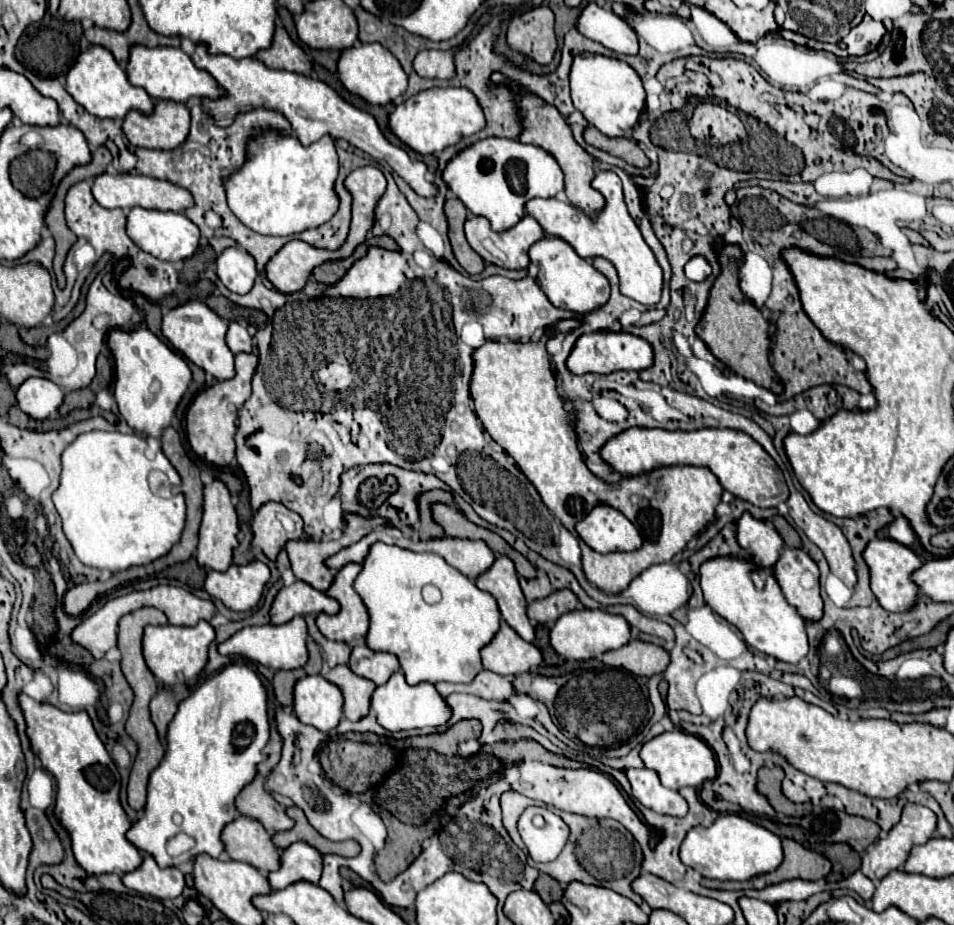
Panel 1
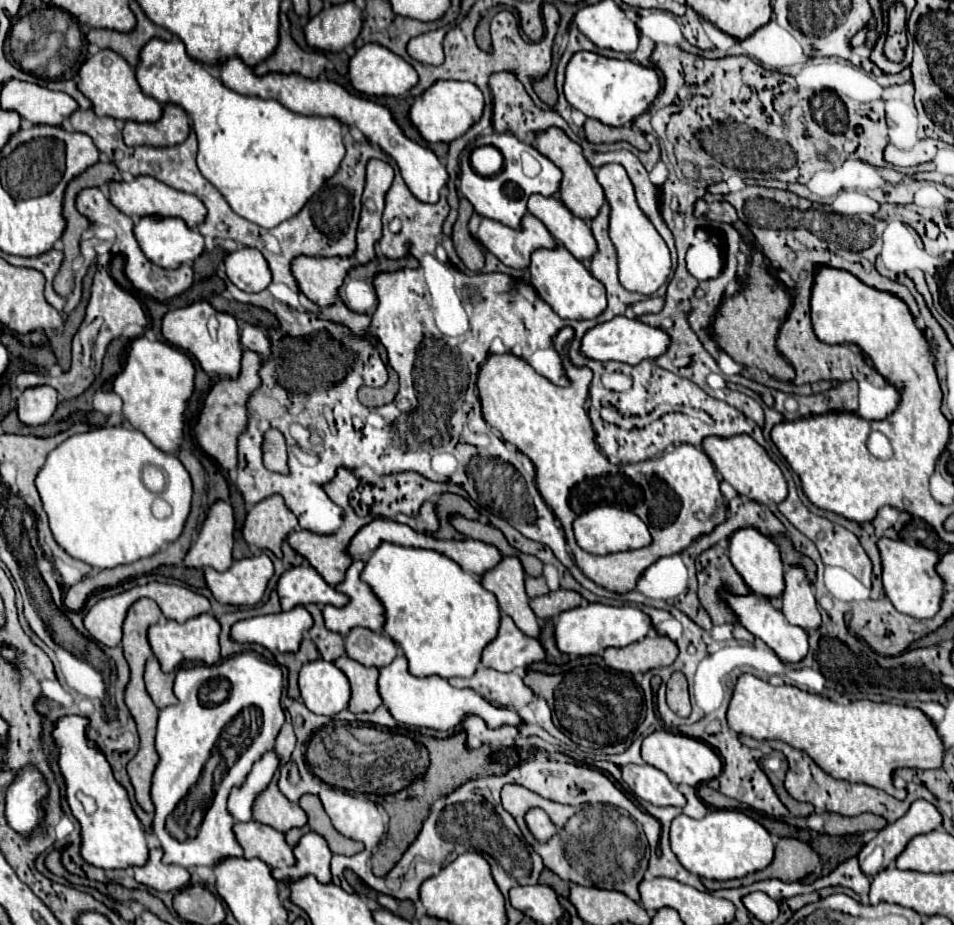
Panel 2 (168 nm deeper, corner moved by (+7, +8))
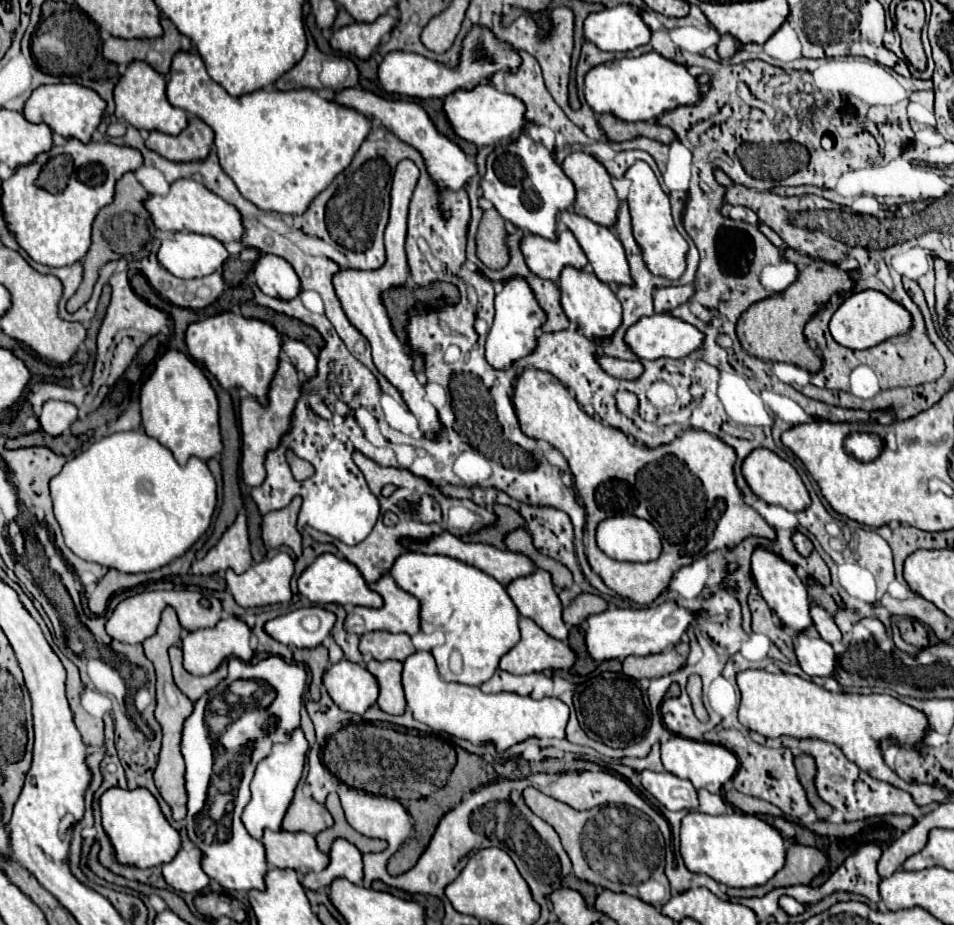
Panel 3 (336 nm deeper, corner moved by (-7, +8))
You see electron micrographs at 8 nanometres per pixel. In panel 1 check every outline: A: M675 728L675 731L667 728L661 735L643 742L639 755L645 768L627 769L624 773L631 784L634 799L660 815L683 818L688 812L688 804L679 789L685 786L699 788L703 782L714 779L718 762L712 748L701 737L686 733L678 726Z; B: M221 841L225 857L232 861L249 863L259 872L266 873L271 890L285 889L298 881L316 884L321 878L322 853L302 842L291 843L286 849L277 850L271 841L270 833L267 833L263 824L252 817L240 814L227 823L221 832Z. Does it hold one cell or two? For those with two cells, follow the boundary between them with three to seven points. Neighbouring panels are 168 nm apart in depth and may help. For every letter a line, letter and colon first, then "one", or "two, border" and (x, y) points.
A: two, border (645, 768), (654, 770), (659, 780), (665, 786), (678, 790)
B: two, border (278, 850), (278, 867), (266, 874)

